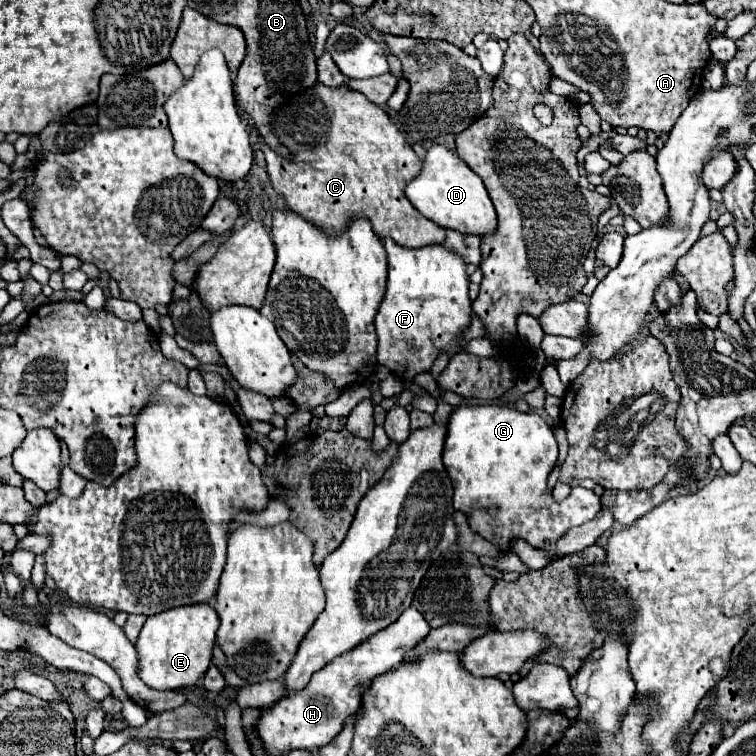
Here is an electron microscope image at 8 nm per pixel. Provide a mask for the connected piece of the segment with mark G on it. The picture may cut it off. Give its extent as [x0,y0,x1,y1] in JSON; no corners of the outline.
[443,405,601,553]

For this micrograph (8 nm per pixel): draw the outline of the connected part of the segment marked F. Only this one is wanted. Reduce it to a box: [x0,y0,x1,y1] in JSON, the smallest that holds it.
[375,237,471,381]

